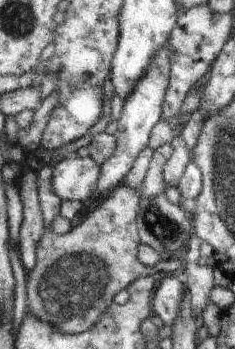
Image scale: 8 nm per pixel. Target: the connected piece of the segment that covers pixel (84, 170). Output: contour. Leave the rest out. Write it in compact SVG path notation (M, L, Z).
M75 155L60 159L52 167L51 192L62 201L79 201L90 204L93 188L101 174L99 165L90 157L80 158Z

